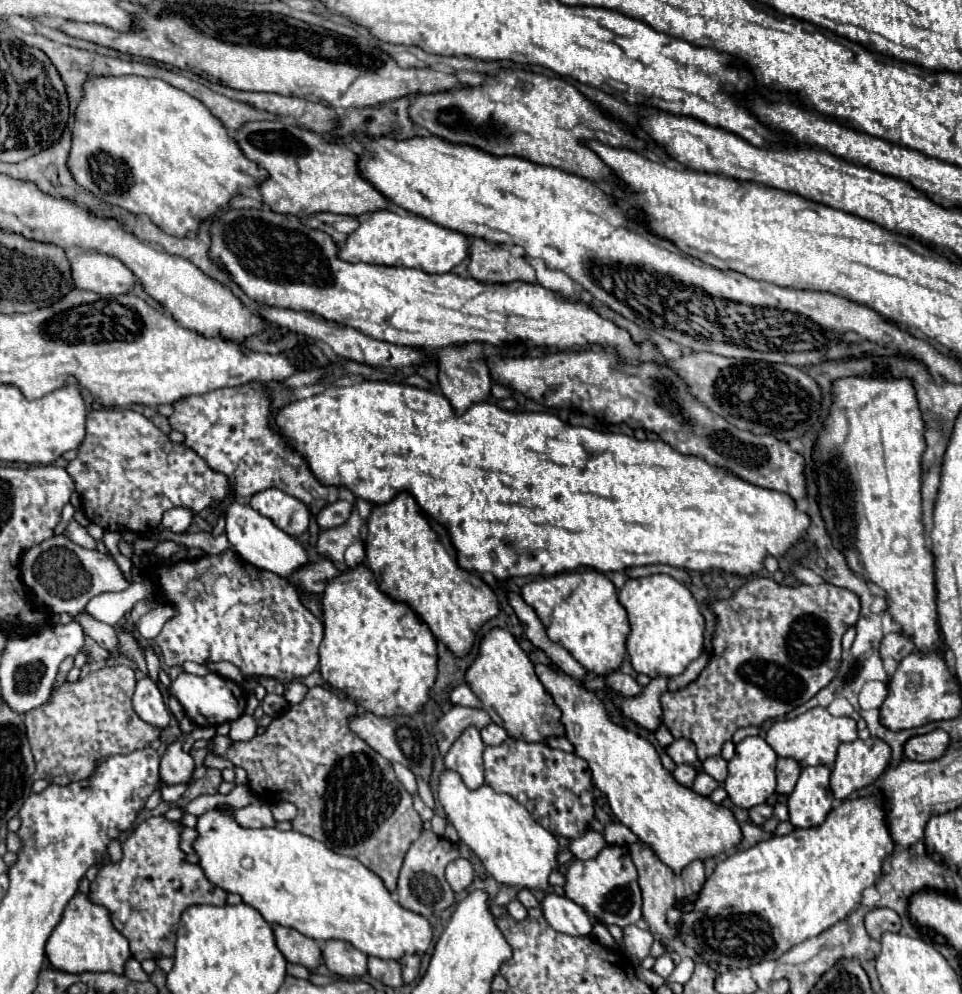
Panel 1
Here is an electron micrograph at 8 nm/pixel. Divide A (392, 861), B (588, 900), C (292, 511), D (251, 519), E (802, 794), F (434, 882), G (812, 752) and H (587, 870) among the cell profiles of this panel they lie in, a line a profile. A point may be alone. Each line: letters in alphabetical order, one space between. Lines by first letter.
A
B H
C
D
E
F
G

